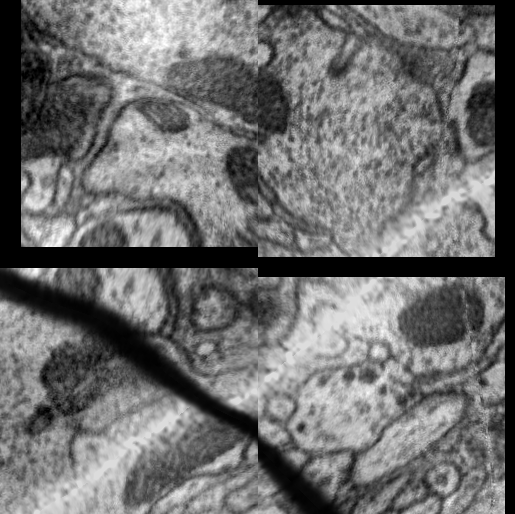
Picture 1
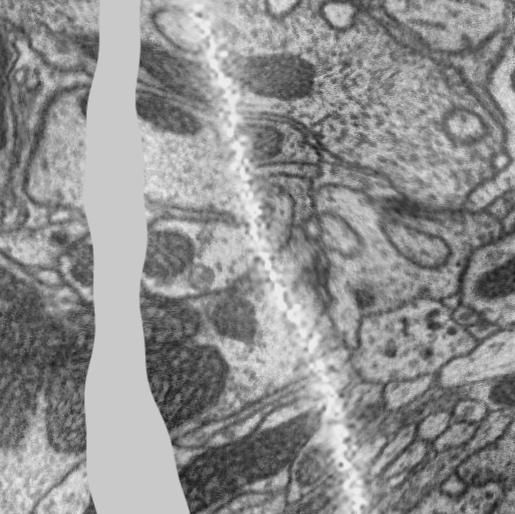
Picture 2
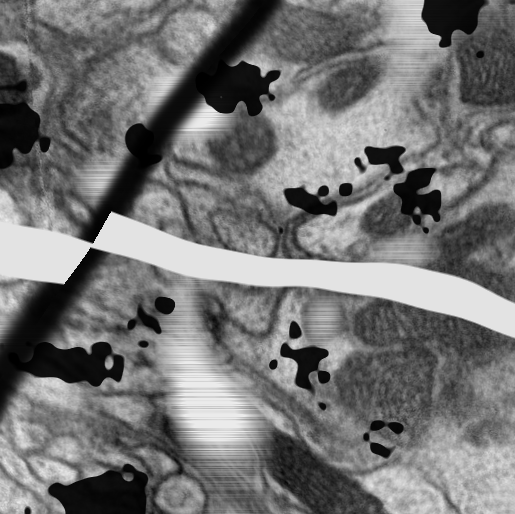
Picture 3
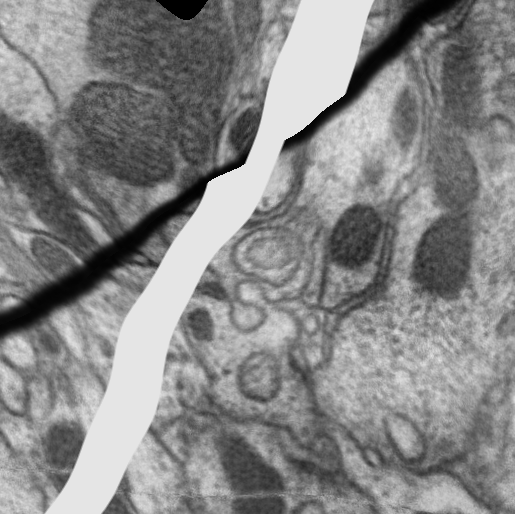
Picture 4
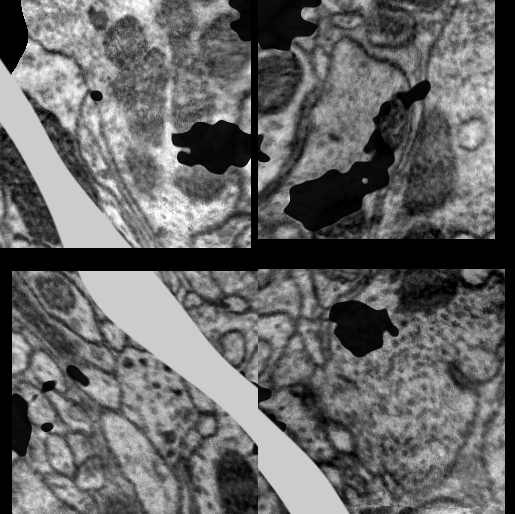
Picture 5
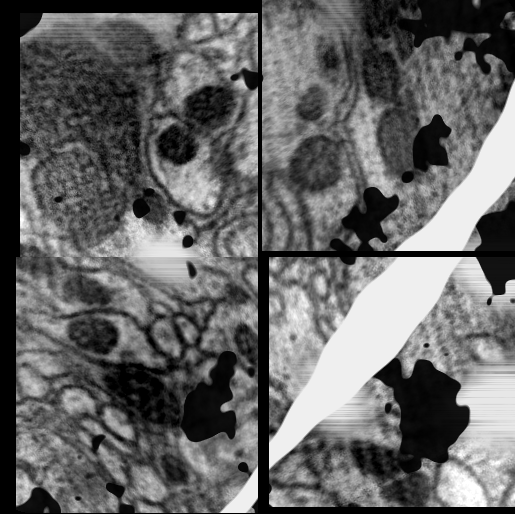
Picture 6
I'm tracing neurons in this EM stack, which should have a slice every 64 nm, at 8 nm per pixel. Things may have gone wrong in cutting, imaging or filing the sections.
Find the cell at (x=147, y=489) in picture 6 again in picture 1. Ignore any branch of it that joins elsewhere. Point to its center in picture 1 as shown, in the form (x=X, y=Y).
(x=415, y=491)

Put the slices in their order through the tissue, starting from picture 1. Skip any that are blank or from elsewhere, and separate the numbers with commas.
1, 5, 3, 2, 4, 6

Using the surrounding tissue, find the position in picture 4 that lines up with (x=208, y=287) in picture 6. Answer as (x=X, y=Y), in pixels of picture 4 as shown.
(x=156, y=253)

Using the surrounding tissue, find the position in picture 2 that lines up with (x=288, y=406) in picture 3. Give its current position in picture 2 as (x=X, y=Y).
(x=269, y=401)

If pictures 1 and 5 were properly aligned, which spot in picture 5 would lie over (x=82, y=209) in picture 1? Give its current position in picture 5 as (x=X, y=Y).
(x=319, y=48)

